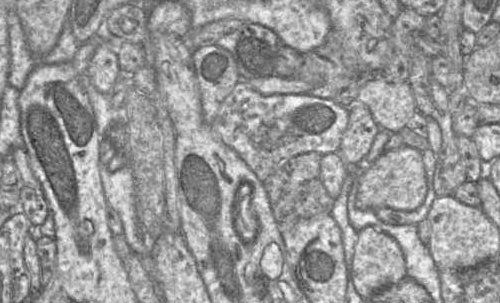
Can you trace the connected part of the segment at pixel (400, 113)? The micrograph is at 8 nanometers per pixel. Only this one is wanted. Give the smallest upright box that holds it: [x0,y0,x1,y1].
[356,78,417,133]

